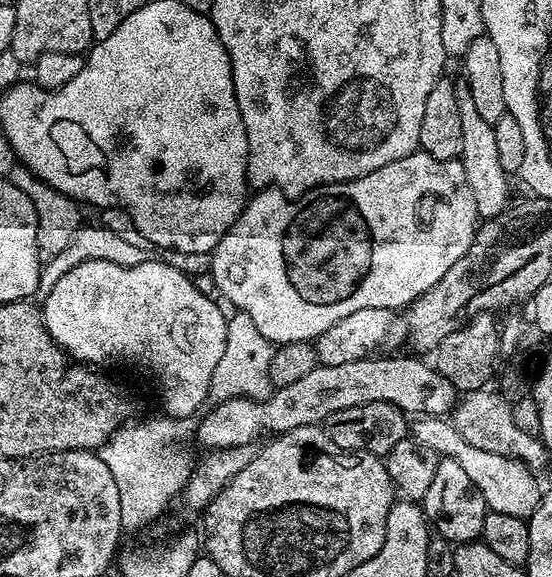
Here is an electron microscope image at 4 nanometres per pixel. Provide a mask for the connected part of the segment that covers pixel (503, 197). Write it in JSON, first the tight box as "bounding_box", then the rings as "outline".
{"bounding_box":[454,81,511,220],"outline":[[[465,81],[455,82],[454,88],[456,89],[456,102],[460,104],[460,130],[464,136],[460,162],[476,201],[479,220],[495,219],[506,210],[511,199],[510,187],[506,184],[508,173],[500,165],[500,157],[496,150],[494,124],[484,121],[484,117],[480,117],[476,104],[472,102],[472,93]]]}

